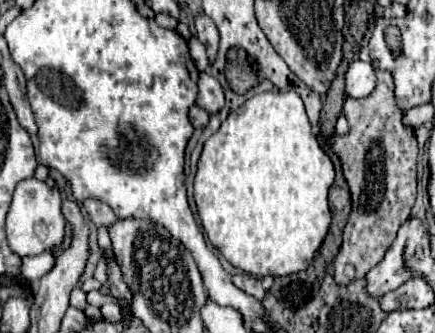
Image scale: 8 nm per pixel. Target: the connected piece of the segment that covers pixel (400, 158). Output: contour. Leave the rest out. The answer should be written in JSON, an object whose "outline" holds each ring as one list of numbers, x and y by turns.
{"outline":[[379,72,379,90,373,90,367,98,345,98,343,114,349,120,349,134,335,136,335,142,329,142,329,148,341,160,353,202,351,216,343,230,343,244,333,260,333,278,339,286,363,278,367,270,383,260,397,230,409,220,417,188,417,140,413,128,401,124,391,74]]}

